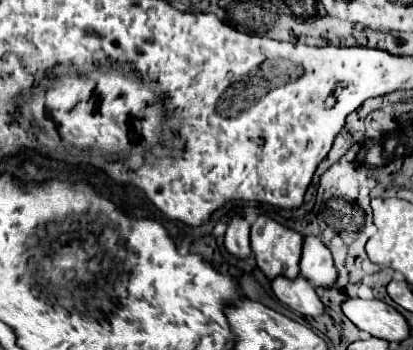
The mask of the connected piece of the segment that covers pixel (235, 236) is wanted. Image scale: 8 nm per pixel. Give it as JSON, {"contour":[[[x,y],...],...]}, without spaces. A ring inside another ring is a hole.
{"contour":[[[233,215],[225,233],[225,247],[231,255],[245,259],[251,253],[249,247],[249,223],[243,215]]]}

